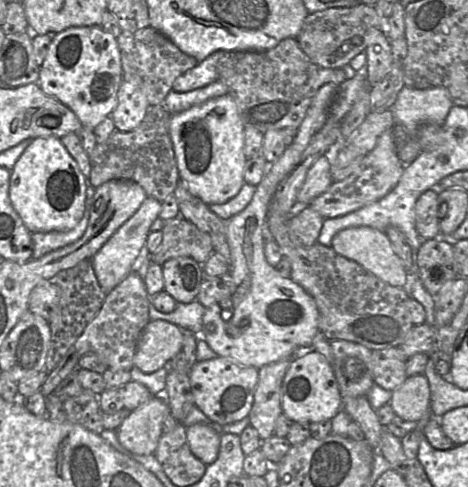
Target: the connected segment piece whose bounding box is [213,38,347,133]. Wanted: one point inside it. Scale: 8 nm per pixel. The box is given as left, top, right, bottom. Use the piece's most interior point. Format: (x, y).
(273, 89)

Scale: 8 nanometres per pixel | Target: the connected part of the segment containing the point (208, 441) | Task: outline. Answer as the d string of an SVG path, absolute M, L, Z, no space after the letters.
M201 423L189 426L186 431L192 453L205 465L217 460L221 434L215 428Z

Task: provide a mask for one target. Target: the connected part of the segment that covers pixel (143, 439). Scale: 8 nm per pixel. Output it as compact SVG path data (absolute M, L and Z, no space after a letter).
M164 394L155 395L123 420L115 430L119 443L135 455L155 453L162 435L162 422L169 413Z

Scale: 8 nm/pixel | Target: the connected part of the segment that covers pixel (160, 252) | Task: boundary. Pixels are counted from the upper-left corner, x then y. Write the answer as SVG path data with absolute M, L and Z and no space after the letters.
M182 217L166 220L161 231L162 242L151 254L151 263L162 266L171 258L190 257L204 264L214 252L210 236Z

